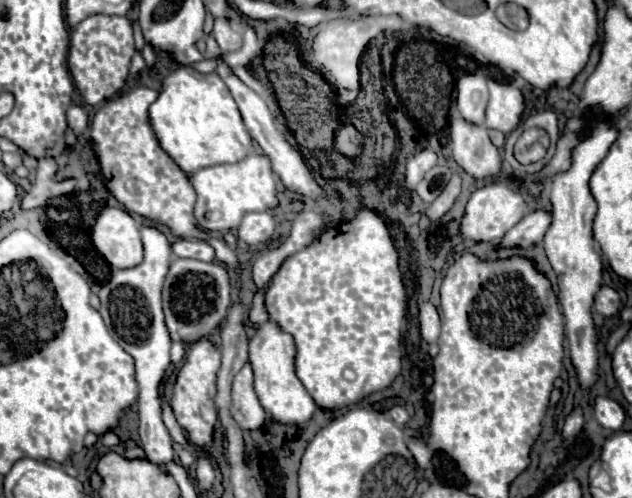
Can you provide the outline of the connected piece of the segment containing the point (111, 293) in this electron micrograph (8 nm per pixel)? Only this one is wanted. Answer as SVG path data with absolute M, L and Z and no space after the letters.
M142 226L142 244L144 244L144 260L136 268L116 270L108 284L104 284L98 292L100 296L100 314L108 326L110 336L134 358L136 362L136 382L140 386L138 410L140 410L140 444L148 454L148 460L156 466L174 458L172 438L162 420L162 380L170 366L170 332L164 322L162 312L162 282L168 272L172 248L162 232L150 226Z

